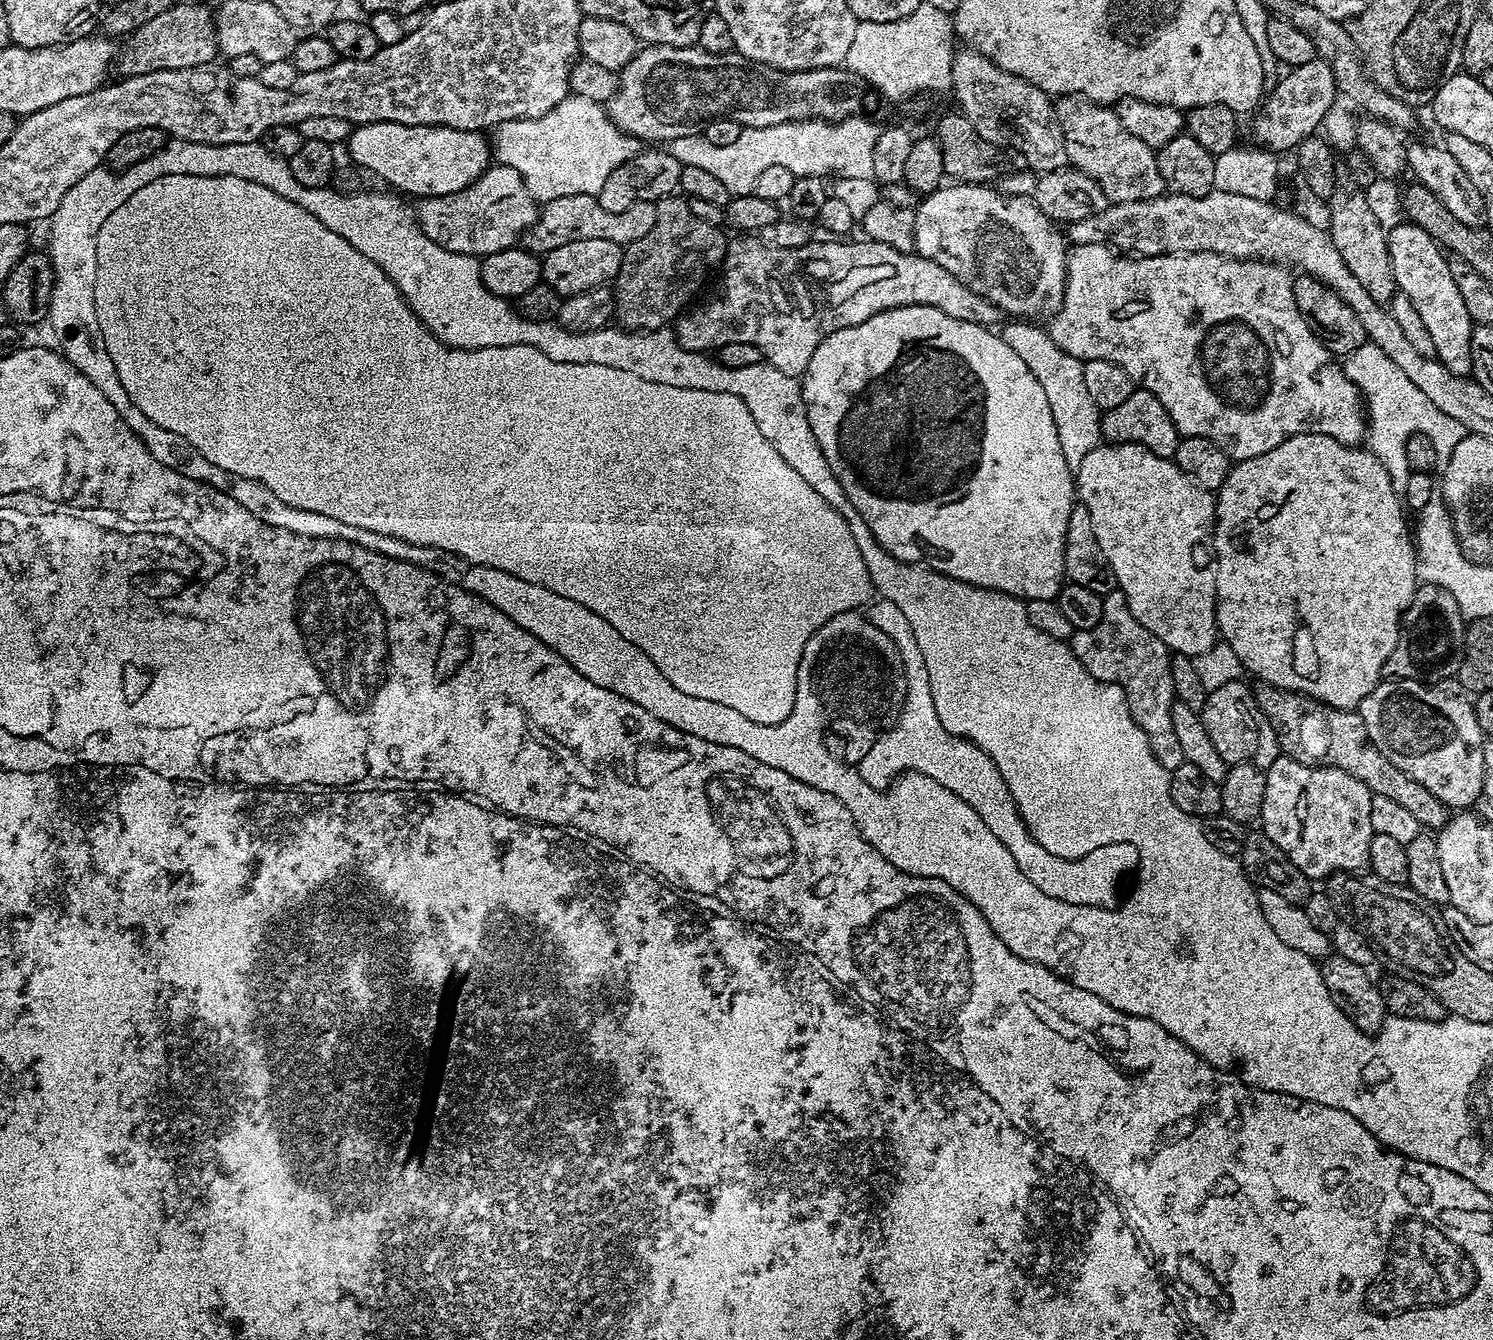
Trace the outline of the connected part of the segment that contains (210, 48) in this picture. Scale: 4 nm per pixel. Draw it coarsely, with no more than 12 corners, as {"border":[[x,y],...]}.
{"border":[[204,4],[170,6],[123,41],[121,77],[217,59]]}

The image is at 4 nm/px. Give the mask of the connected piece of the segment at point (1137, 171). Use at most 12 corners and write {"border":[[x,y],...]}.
{"border":[[1055,101],[1069,165],[1109,201],[1165,195],[1156,152],[1111,107]]}

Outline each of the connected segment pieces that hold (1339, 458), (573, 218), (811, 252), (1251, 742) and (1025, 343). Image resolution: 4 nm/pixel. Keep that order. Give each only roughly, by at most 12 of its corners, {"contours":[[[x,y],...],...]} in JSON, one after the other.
{"contours":[[[1298,434],[1215,489],[1216,627],[1335,708],[1418,587],[1367,447]],[[586,194],[555,198],[522,237],[543,254],[582,238],[633,244],[654,226],[653,201],[621,212]],[[867,238],[729,239],[676,343],[758,346],[800,378],[830,334],[891,308],[995,325],[919,254]],[[1243,679],[1209,692],[1200,721],[1229,766],[1282,754]],[[1016,318],[998,335],[1038,378],[1075,470],[1102,442],[1084,361]]]}

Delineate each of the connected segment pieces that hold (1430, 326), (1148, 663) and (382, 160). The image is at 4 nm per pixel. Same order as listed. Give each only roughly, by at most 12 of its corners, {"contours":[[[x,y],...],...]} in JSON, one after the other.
{"contours":[[[1387,229],[1396,287],[1418,310],[1435,359],[1471,377],[1474,321],[1438,241]],[[1105,596],[1073,631],[1087,672],[1119,684],[1167,772],[1185,764],[1172,705],[1173,653]],[[374,122],[346,141],[357,168],[415,198],[484,175],[484,132]]]}

